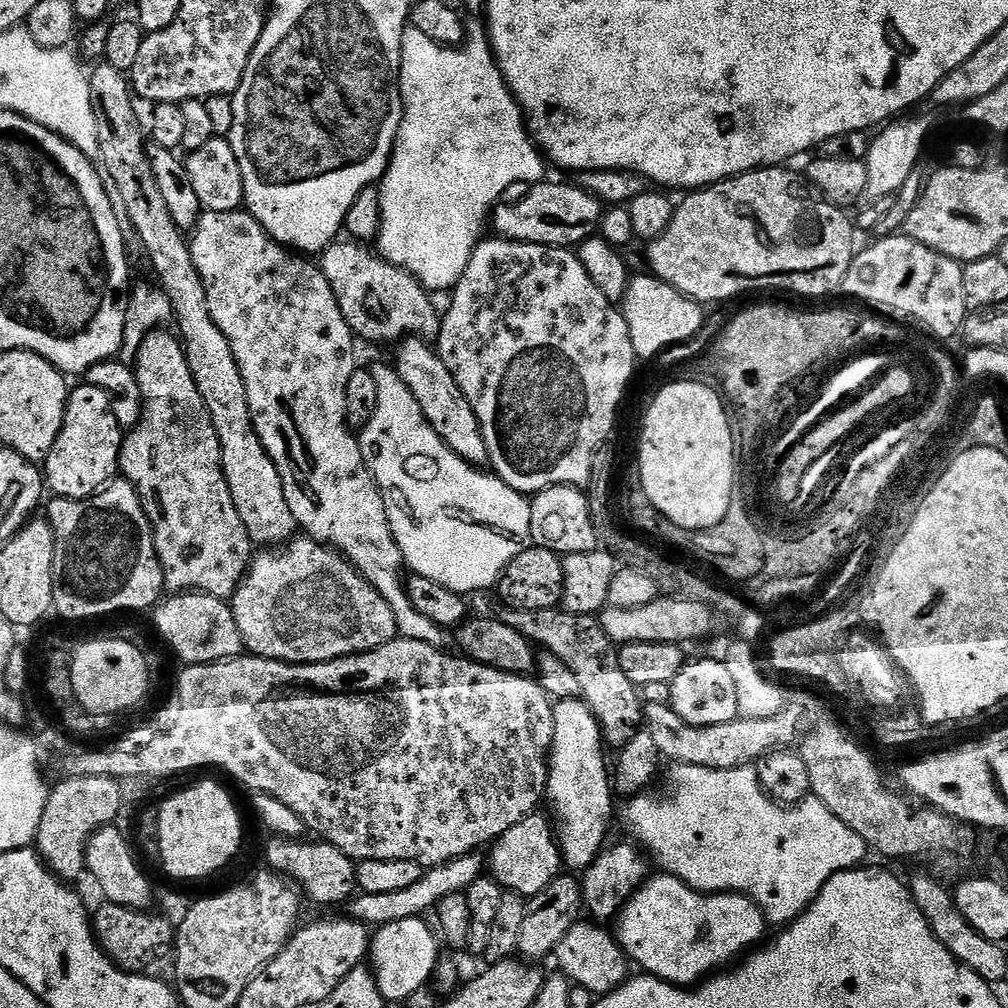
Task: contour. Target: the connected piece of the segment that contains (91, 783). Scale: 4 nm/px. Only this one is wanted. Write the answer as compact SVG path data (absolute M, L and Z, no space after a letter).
M69 775L67 779L49 791L34 848L55 876L65 882L73 882L80 875L85 875L88 867L88 843L91 842L92 835L113 823L126 796L120 793L121 781L111 780L109 776Z

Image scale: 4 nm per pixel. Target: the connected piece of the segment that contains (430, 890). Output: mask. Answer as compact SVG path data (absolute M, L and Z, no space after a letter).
M483 855L459 856L457 860L440 864L437 868L427 869L424 876L418 878L418 882L414 882L414 886L409 886L407 890L394 890L390 894L360 892L353 896L346 905L347 919L358 920L361 924L369 926L379 926L390 922L402 922L402 918L423 917L431 913L440 900L446 898L446 894L467 893L468 887L480 879L485 868L486 860Z

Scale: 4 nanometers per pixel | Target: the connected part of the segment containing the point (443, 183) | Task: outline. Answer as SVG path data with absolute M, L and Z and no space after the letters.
M472 18L467 21L467 37L462 44L457 47L445 47L436 41L432 41L411 26L404 29L402 38L402 50L400 51L400 97L404 100L404 117L400 123L400 129L396 135L396 146L392 150L392 158L388 162L388 171L384 174L384 179L379 181L378 187L382 198L382 226L378 237L379 255L384 259L397 264L399 268L405 268L413 276L422 278L422 283L429 293L447 293L455 289L456 284L462 278L466 266L472 261L472 251L475 250L478 241L481 239L480 231L486 228L486 221L496 205L505 199L504 196L515 184L531 186L539 184L545 179L544 164L545 157L539 147L534 143L527 127L526 117L520 110L520 105L516 103L516 97L508 88L508 83L504 80L504 75L500 73L500 68L496 65L496 57L492 55L492 41L488 39L488 34L483 23L479 19Z

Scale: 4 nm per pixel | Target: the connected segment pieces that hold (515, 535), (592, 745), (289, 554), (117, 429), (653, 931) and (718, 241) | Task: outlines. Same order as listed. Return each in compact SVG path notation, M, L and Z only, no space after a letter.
M376 366L371 371L374 382L378 382L378 410L374 410L374 418L370 418L358 439L364 464L386 502L390 530L404 555L405 565L415 575L430 578L430 582L438 582L461 594L480 592L483 588L495 589L506 566L529 547L532 539L529 497L514 491L499 476L484 473L477 465L458 458L458 454L434 434L422 410L416 407L414 394L410 394L391 367Z
M583 699L556 700L554 704L554 738L552 750L548 753L548 791L547 803L552 803L551 815L558 825L560 855L563 863L577 870L592 865L605 847L608 836L608 823L612 820L612 796L614 784L610 779L610 764L604 761L606 745L600 732L600 723L588 709Z
M311 538L300 539L293 539L291 542L273 547L271 550L257 551L252 557L243 582L238 586L236 593L230 597L236 629L245 649L253 656L261 656L267 660L285 660L288 664L325 664L343 656L357 656L360 652L369 652L397 639L394 610L390 610L390 606L386 606L386 598L382 598L382 594L378 594L378 590L374 590L374 586L370 586L370 582L366 582L366 578L362 578L362 574L358 574L356 567L344 556L341 556L336 549L329 548L327 544L321 544L320 541Z
M81 384L81 388L71 389L64 425L42 464L47 491L53 497L71 500L89 500L112 483L120 467L120 448L125 437L116 417L117 409L112 408L113 397L97 384Z
M656 875L646 880L643 887L630 897L628 903L621 908L614 924L617 944L624 949L629 961L635 967L637 964L640 967L637 969L643 970L647 975L657 976L659 980L665 980L668 984L696 986L705 978L739 961L745 953L755 949L765 939L764 912L748 896L739 896L736 892L695 892L690 885L683 884L676 876Z
M773 166L771 168L757 168L755 172L744 172L741 176L734 176L731 180L723 180L717 184L711 184L708 188L692 190L687 193L684 201L676 204L676 213L666 226L666 230L658 239L651 241L648 248L648 264L651 275L657 280L666 282L672 288L676 288L691 300L701 305L716 304L719 300L732 300L743 292L752 292L755 288L781 288L784 292L793 292L796 296L824 296L827 292L839 289L844 283L846 274L850 270L853 260L856 258L858 245L856 245L857 229L854 220L847 216L845 209L839 204L832 204L820 193L814 185L808 182L807 175L791 172L788 166Z

